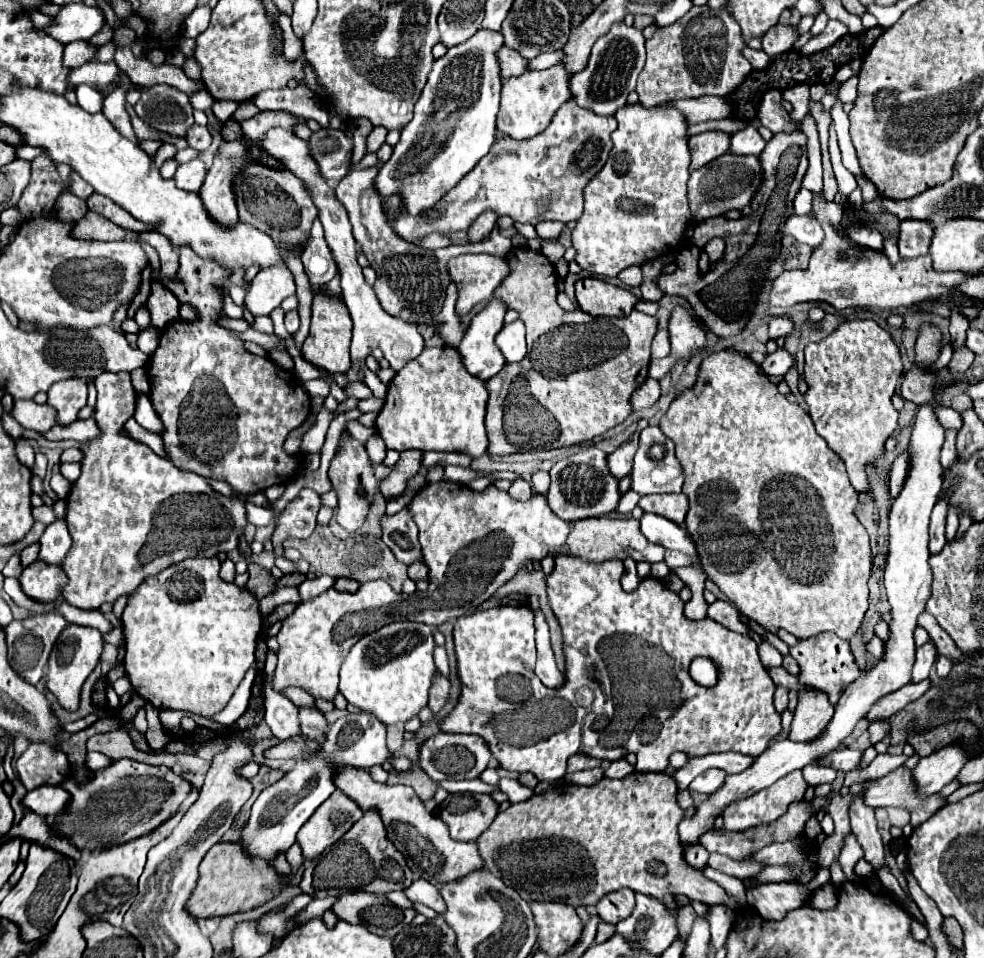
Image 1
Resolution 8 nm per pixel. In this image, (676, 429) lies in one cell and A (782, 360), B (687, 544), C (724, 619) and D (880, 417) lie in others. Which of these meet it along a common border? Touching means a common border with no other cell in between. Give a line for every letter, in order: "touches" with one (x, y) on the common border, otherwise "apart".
A: touches (764, 370)
B: touches (693, 543)
C: touches (734, 605)
D: touches (833, 452)

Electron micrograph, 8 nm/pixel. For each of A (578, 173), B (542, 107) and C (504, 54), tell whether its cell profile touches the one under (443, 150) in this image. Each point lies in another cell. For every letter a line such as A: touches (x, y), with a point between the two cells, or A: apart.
A: touches (466, 174)
B: touches (498, 107)
C: touches (498, 63)

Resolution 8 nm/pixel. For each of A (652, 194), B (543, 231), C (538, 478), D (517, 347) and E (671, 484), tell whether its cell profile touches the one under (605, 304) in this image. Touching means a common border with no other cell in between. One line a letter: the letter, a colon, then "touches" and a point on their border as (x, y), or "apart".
A: touches (598, 276)
B: apart
C: apart
D: apart
E: apart

